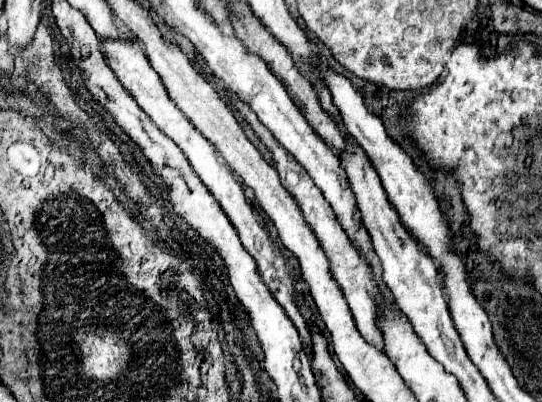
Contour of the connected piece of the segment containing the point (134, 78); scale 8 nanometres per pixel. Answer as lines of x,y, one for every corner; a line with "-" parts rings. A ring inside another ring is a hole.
101,40
101,46
105,50
103,54
107,56
107,64
115,72
117,80
137,100
137,104
143,108
143,112
185,152
189,164
193,166
193,170
197,172
201,182
207,186
207,190
215,196
215,200
219,202
223,212
229,216
231,224
239,232
239,238
241,238
245,250
255,258
263,282
267,284
267,288
271,290
275,300
281,304
285,314
295,324
295,328
297,328
297,332
299,332
299,336
303,340
303,346
305,346
305,350
307,350
307,354
311,358
313,356
311,322
307,322
305,316
299,310
299,304
297,304
297,294
299,292
297,292
297,286
295,286
293,268
289,266
289,262
283,256
283,252
279,248
275,248
275,244
273,244
273,240
269,236
269,230
263,226
263,222
257,216
253,204
247,202
245,188
239,182
239,178
235,176
235,172
231,172
231,168
225,164
225,160
221,160
221,154
217,152
217,148
213,148
213,144
209,144
209,140
205,140
205,136
201,136
201,132
197,132
193,128
193,124
189,124
189,118
173,104
173,100
169,100
169,94
165,92
165,86
161,84
161,78
151,68
151,64
149,64
147,56
143,54
143,50
139,48
139,44
135,44
135,42
127,42
125,44
123,40

